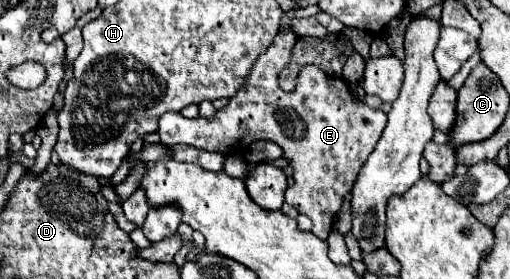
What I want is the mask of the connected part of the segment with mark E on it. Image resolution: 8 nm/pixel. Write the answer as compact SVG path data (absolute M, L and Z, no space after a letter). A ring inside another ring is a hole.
M281 29L269 49L257 57L257 63L253 63L253 73L249 73L245 87L241 87L241 91L215 113L213 121L201 117L185 119L181 113L165 113L159 119L157 133L163 145L185 143L223 155L243 155L245 149L259 139L277 143L295 169L295 185L287 189L285 201L295 205L299 213L311 217L311 231L317 237L327 239L343 197L353 189L361 165L385 129L387 115L381 109L371 109L365 103L359 103L343 79L333 79L313 65L299 71L297 87L293 91L283 91L277 85L277 75L289 63L295 41L297 35L293 35L293 31Z

